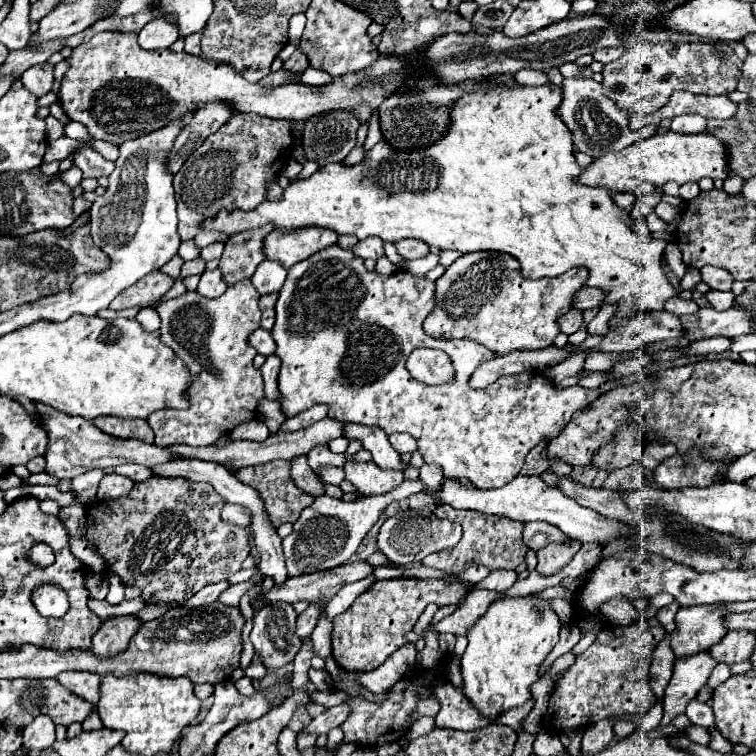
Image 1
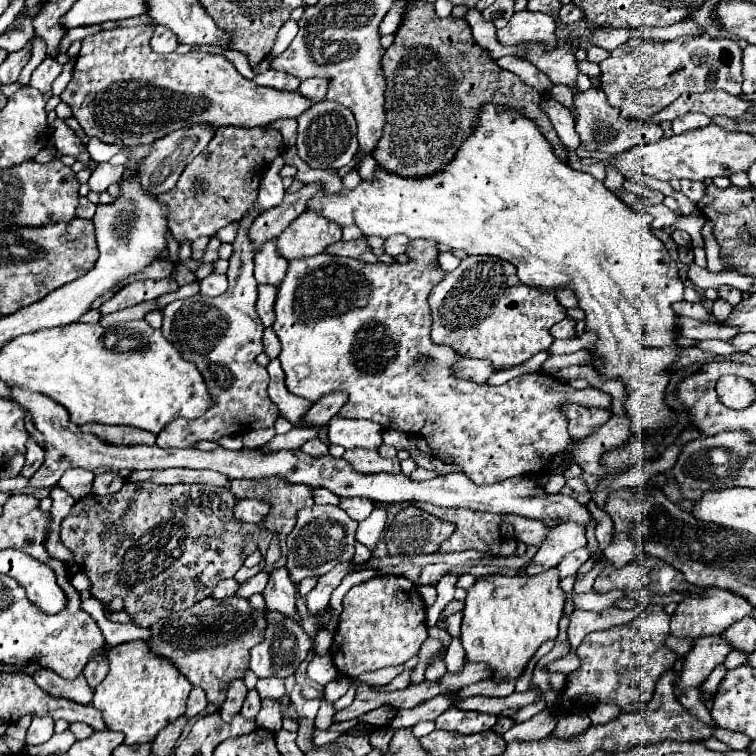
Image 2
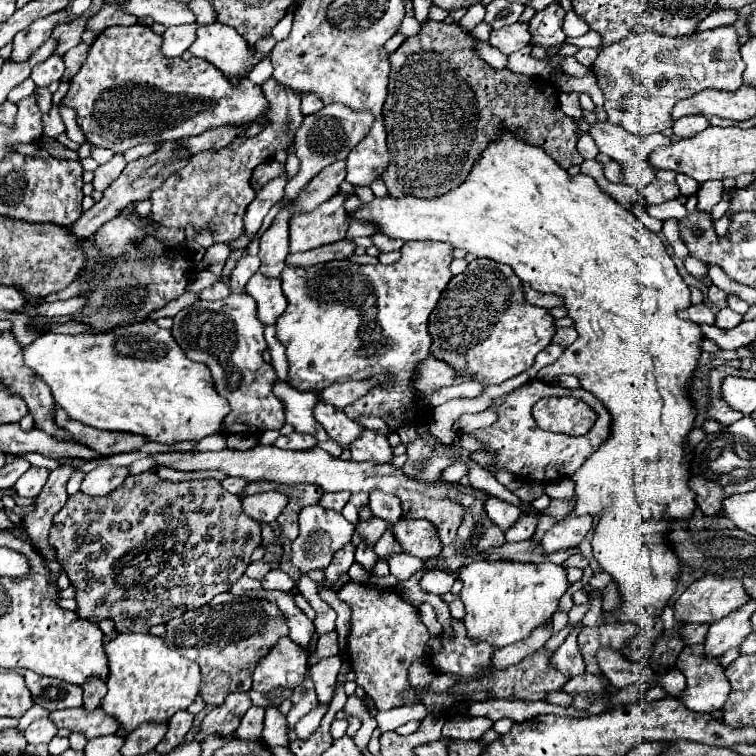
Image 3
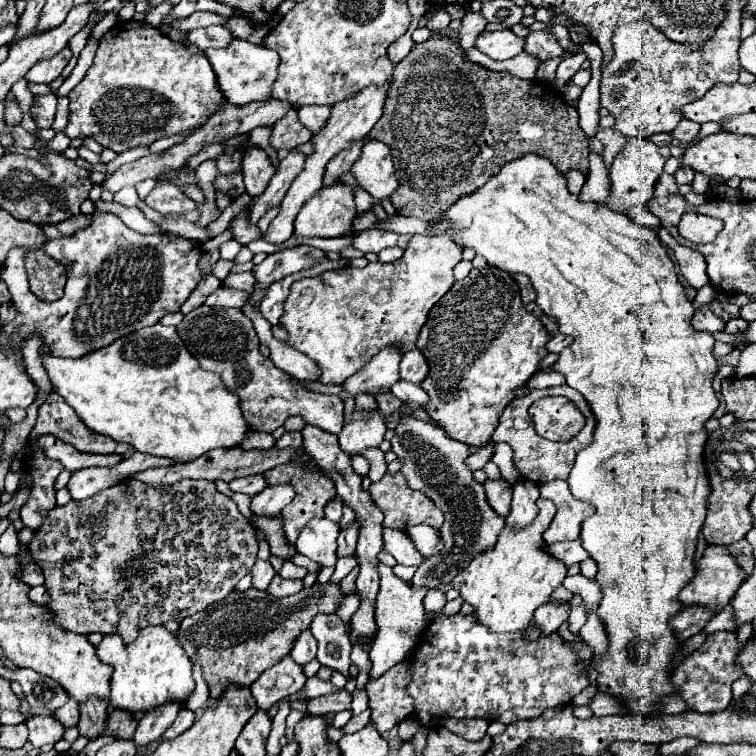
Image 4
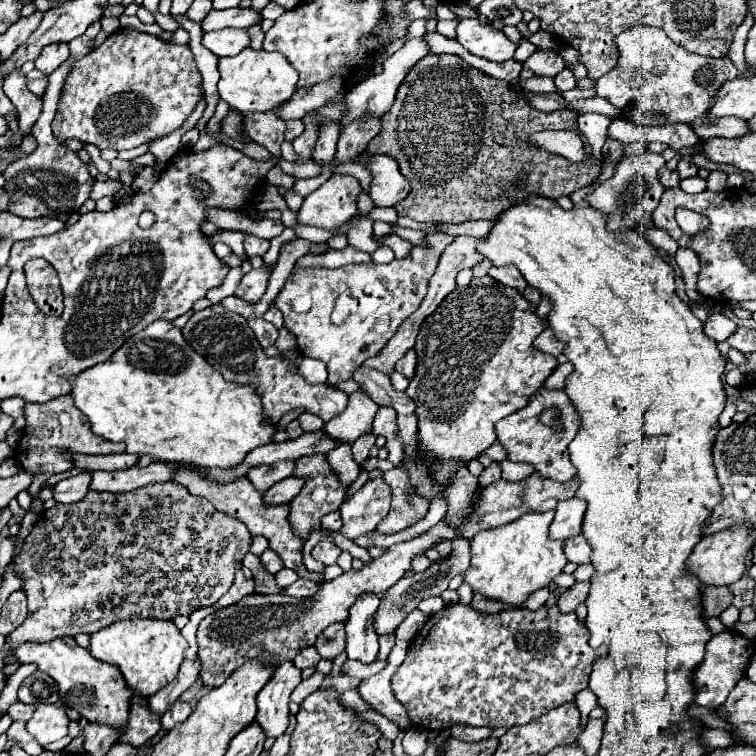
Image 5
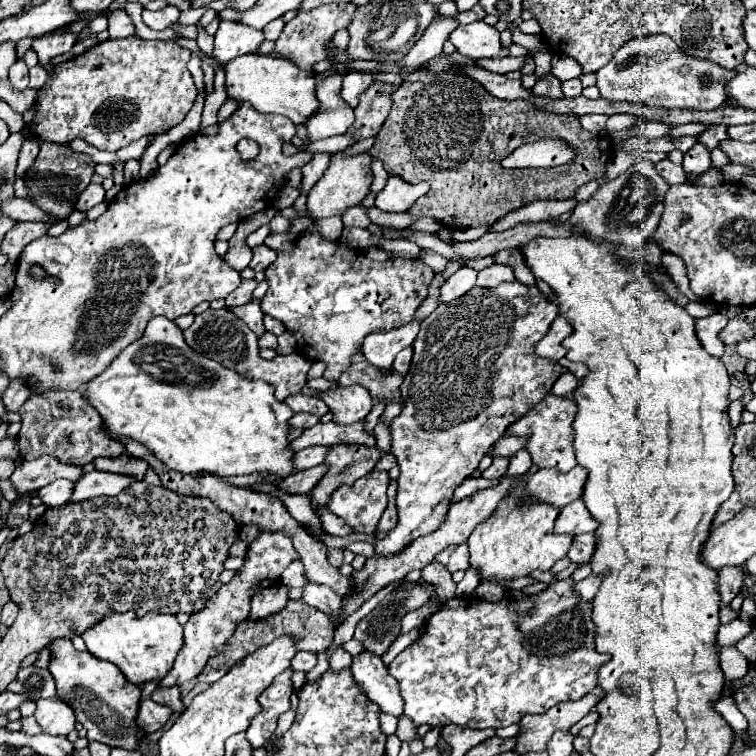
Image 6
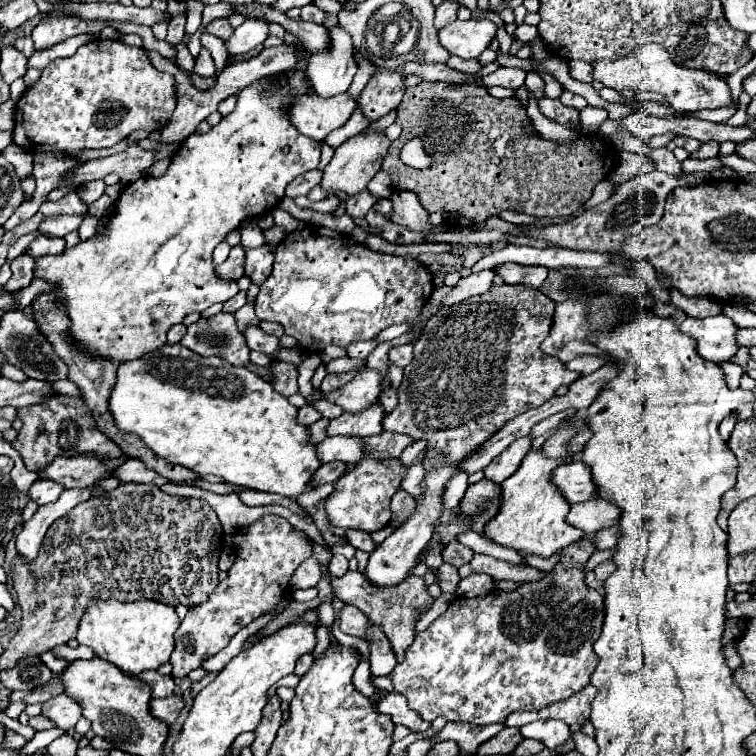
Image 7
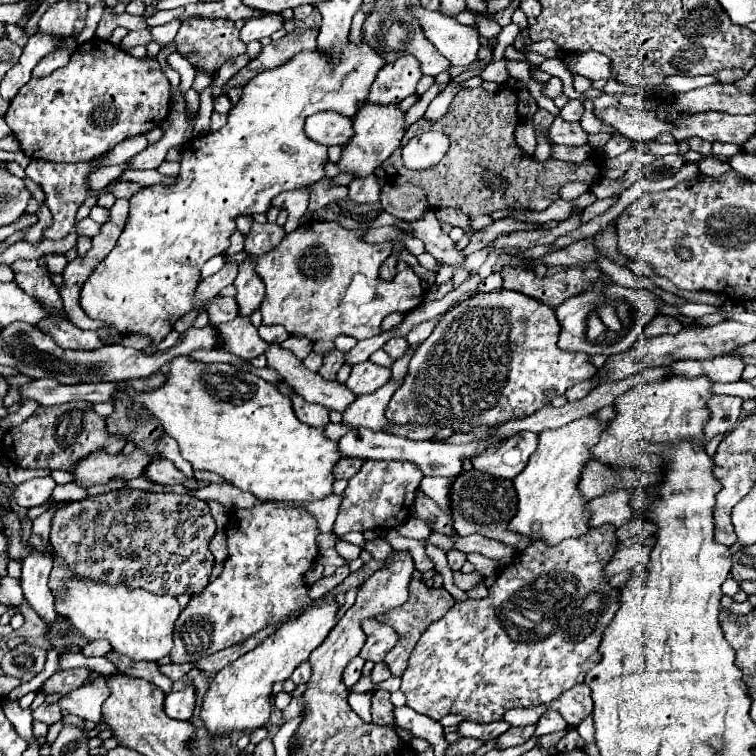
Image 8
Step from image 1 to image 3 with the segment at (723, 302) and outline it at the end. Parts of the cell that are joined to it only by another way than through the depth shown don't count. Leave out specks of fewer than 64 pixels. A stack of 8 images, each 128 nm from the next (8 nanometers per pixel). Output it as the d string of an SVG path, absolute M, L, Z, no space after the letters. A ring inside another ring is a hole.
M722 308L722 310L718 310L718 314L716 314L716 326L718 326L718 328L734 328L734 326L738 326L740 322L742 322L742 316L736 314L736 312L730 310L730 308Z

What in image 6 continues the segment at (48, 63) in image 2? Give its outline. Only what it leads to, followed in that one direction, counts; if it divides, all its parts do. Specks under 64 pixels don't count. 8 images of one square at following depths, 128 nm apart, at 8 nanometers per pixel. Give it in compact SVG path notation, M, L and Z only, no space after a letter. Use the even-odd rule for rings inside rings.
M64 32L64 36L62 34L44 34L32 42L32 48L36 50L42 66L46 66L54 56L70 52L72 46L74 46L72 32Z

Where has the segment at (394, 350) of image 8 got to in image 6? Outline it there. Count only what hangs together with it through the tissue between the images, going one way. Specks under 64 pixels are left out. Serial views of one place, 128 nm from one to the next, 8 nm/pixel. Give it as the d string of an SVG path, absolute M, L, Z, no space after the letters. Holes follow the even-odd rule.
M408 346L408 348L404 348L404 350L400 350L400 352L396 354L394 364L392 364L394 372L398 372L398 374L404 376L404 374L408 372L408 368L410 368L410 360L412 360L412 348Z

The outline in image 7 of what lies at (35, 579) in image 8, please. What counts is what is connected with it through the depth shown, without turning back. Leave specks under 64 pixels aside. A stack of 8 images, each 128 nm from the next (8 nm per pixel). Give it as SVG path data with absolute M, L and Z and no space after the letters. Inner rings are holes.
M82 488L82 490L64 490L56 502L50 502L46 506L38 506L36 514L24 522L22 532L16 536L16 550L24 558L24 562L32 562L38 556L38 550L42 546L46 530L52 526L52 522L66 512L70 512L76 504L86 502L96 488Z

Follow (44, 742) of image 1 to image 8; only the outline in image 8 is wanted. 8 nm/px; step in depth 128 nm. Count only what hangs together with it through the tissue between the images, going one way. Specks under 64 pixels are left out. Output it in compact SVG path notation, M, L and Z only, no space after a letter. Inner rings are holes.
M96 676L94 682L84 684L70 694L60 698L60 708L68 710L74 716L90 720L94 724L102 722L102 704L110 696L106 676Z

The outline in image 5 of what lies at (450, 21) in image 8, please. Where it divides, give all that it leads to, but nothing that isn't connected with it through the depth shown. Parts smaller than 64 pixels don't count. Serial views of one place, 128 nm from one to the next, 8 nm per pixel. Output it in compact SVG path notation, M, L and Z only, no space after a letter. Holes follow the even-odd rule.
M470 18L458 22L456 42L460 42L474 56L494 62L506 62L516 52L516 46L504 36L504 32Z

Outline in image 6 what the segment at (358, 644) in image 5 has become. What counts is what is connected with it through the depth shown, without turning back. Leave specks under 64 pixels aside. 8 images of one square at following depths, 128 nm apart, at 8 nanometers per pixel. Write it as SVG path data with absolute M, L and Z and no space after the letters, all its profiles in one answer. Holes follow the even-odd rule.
M364 650L360 656L352 660L352 676L364 688L366 696L376 702L382 712L388 712L396 718L404 714L404 704L400 696L400 688L392 676L388 676L386 666L380 658L368 656L368 650Z

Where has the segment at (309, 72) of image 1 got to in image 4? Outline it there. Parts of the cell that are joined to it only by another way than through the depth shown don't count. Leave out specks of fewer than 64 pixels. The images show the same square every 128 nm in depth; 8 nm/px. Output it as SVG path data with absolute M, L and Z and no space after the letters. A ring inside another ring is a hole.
M300 106L298 118L312 134L316 134L326 126L330 118L330 110L332 110L330 106Z

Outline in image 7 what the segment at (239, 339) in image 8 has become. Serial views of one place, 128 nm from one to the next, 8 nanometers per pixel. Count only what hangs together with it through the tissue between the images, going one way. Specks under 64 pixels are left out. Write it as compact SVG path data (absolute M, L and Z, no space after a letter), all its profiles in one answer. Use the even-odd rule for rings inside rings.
M244 304L244 306L234 314L234 318L236 318L236 326L238 326L238 332L240 332L240 334L244 334L248 326L258 326L258 324L260 324L260 320L258 320L256 314L254 314L254 304Z

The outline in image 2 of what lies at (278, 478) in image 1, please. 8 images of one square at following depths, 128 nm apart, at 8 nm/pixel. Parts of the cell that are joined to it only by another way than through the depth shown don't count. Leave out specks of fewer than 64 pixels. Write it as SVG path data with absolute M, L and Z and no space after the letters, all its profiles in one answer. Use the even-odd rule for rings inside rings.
M232 480L230 490L236 498L268 500L272 512L264 518L264 526L270 532L290 534L296 524L296 512L304 506L312 506L312 488L304 484L284 484L284 480Z

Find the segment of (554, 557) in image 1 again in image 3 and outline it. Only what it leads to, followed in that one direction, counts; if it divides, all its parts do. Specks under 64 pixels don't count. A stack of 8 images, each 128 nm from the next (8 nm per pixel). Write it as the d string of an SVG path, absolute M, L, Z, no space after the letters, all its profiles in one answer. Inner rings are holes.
M566 516L560 522L556 522L544 536L542 536L542 548L544 554L574 548L582 542L582 538L592 528L594 518L592 516Z

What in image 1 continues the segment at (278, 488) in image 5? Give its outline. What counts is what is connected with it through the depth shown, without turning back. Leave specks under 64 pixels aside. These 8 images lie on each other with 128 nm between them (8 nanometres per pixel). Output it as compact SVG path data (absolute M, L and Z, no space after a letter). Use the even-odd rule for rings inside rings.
M226 504L222 508L222 520L224 522L232 522L232 524L238 524L238 526L248 526L250 518L252 518L252 512L248 508L244 508L244 506Z

